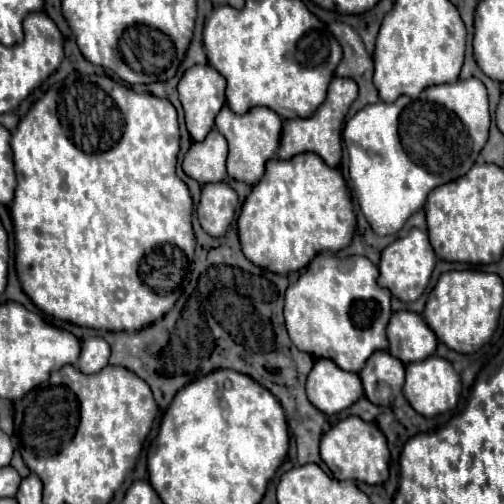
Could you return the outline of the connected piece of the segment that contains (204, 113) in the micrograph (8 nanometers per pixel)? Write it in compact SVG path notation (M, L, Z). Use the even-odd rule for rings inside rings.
M212 65L190 67L178 83L186 127L194 141L204 141L214 127L214 119L226 103L224 89L226 81Z

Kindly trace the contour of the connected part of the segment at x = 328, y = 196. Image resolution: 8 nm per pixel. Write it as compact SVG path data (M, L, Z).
M302 153L288 161L268 161L264 177L254 185L238 215L238 237L248 261L260 265L262 269L272 269L272 273L280 275L304 269L320 253L336 253L348 247L354 229L356 217L346 189L346 181L342 173L338 173L338 169L328 167L316 153Z

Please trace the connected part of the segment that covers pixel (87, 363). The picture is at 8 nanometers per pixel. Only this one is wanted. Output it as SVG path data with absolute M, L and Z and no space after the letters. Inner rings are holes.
M88 337L82 341L82 353L78 359L78 369L82 373L98 373L108 365L110 347L102 337Z

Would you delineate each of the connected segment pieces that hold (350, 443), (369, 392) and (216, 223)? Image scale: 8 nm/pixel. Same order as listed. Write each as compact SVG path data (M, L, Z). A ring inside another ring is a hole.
M346 417L338 425L330 427L320 441L320 457L338 481L354 479L368 485L384 485L390 475L390 453L384 433L374 423L366 423L360 417Z
M376 351L358 373L362 379L364 395L374 405L388 407L402 391L405 382L405 366L388 351Z
M228 183L204 185L198 205L198 221L202 229L212 237L222 237L236 215L236 205L238 195Z

